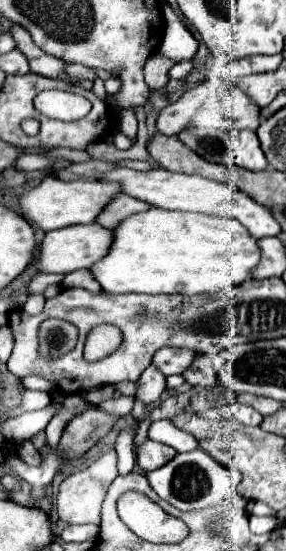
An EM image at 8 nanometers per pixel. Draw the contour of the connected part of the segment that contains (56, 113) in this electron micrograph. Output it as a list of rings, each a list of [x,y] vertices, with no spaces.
[[[49,89],[49,91],[41,91],[35,97],[35,107],[45,117],[59,121],[77,121],[89,113],[91,101],[85,99],[83,95],[75,95],[69,91]]]

